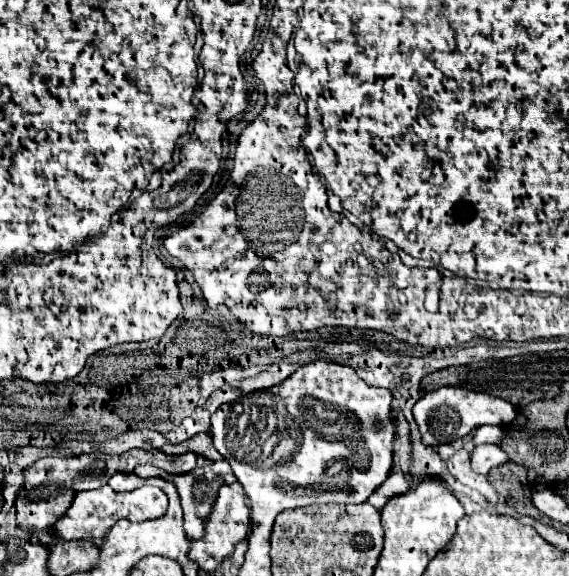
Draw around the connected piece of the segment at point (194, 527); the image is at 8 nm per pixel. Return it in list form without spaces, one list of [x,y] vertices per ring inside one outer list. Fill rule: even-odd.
[[[152,464],[137,465],[134,473],[143,478],[159,476],[172,481],[178,487],[182,499],[186,535],[190,539],[198,539],[204,535],[204,519],[208,519],[218,497],[218,489],[224,485],[224,479],[220,475],[204,473],[202,469],[186,475],[170,475]]]

